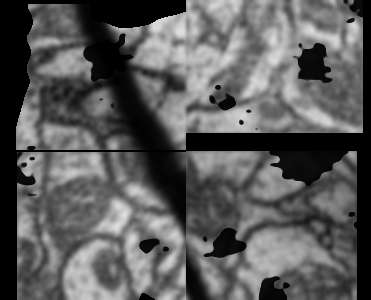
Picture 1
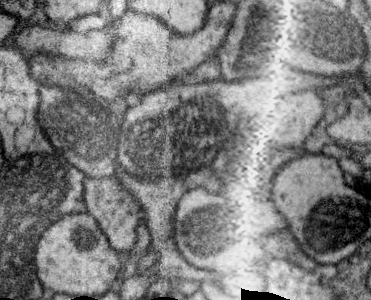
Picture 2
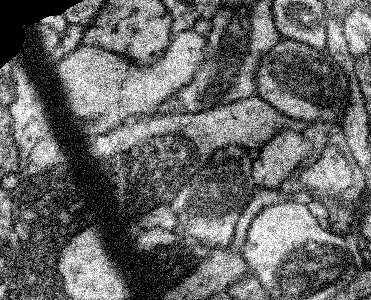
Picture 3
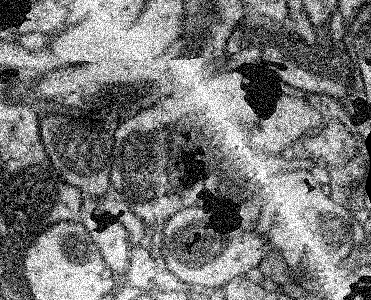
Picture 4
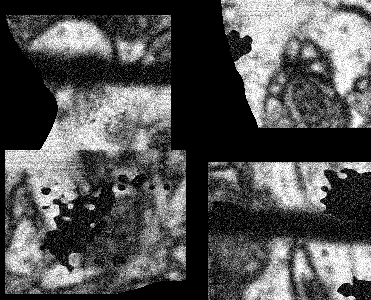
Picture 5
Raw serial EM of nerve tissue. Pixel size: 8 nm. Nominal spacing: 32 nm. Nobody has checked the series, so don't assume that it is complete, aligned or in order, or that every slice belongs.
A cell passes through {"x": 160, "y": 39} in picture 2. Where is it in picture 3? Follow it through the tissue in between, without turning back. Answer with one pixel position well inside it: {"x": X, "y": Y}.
{"x": 94, "y": 93}

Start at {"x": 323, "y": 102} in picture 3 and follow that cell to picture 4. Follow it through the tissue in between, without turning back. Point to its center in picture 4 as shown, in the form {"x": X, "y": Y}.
{"x": 304, "y": 53}

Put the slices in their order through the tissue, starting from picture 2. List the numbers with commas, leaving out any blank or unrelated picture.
2, 3, 4, 1, 5

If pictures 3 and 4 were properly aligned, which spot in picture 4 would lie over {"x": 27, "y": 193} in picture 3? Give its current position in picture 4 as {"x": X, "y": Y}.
{"x": 7, "y": 189}

